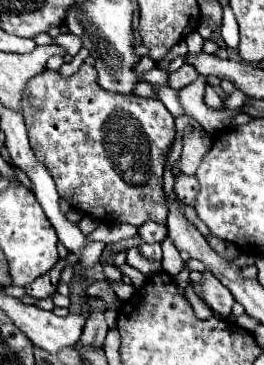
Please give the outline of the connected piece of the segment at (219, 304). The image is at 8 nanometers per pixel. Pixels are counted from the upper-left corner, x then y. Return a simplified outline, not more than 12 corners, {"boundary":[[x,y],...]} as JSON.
{"boundary":[[211,272],[203,274],[203,300],[221,316],[235,298]]}

